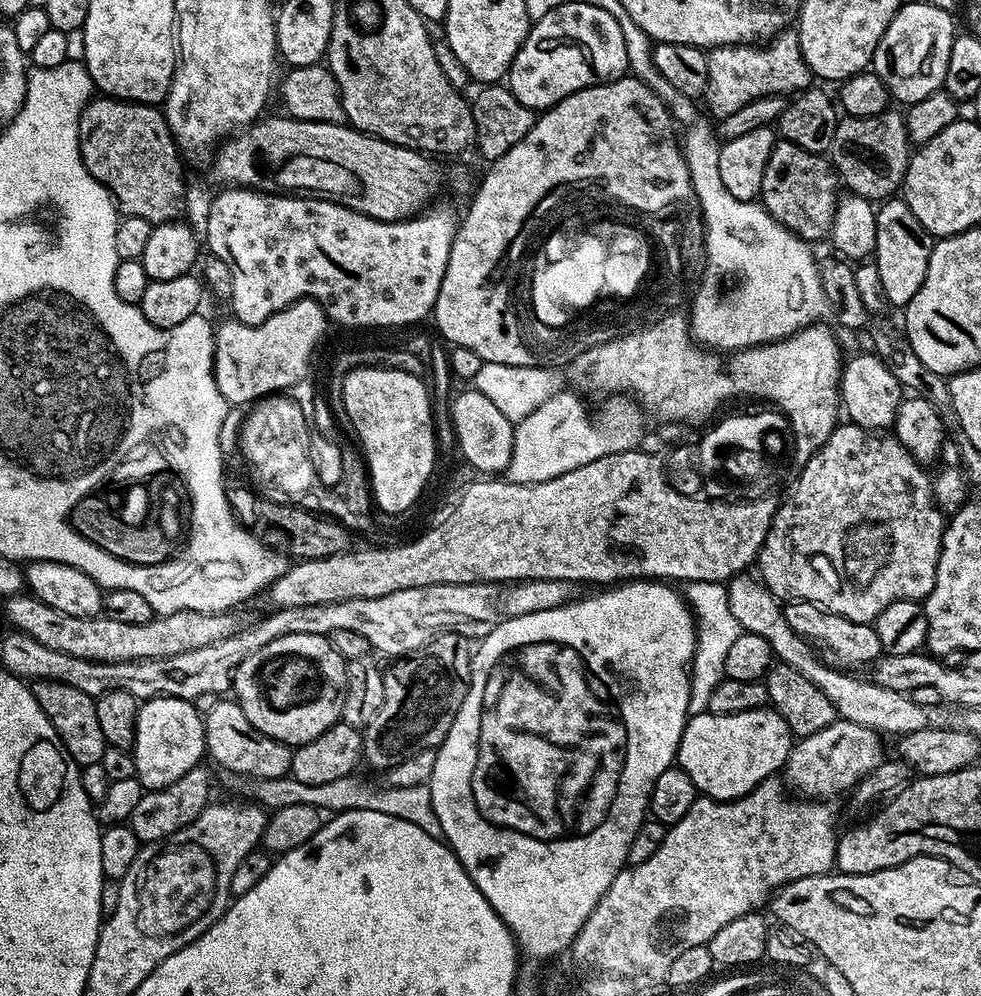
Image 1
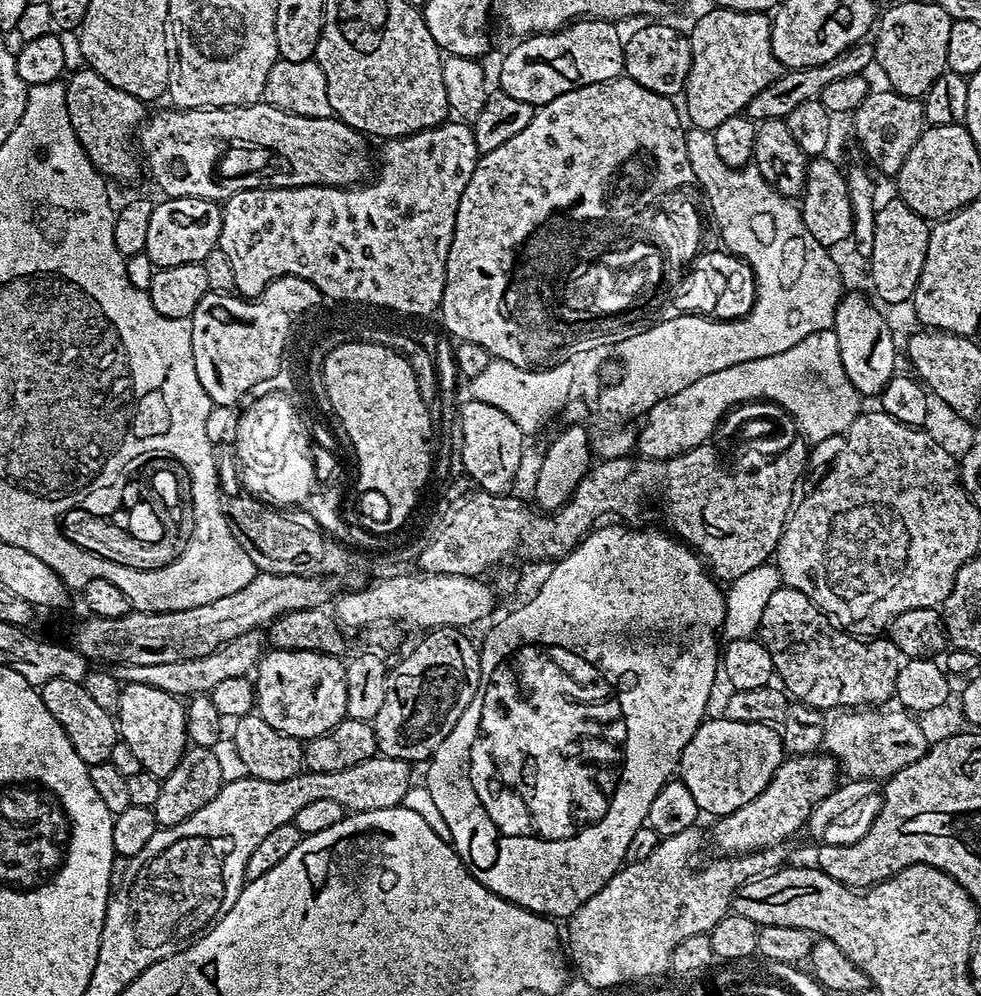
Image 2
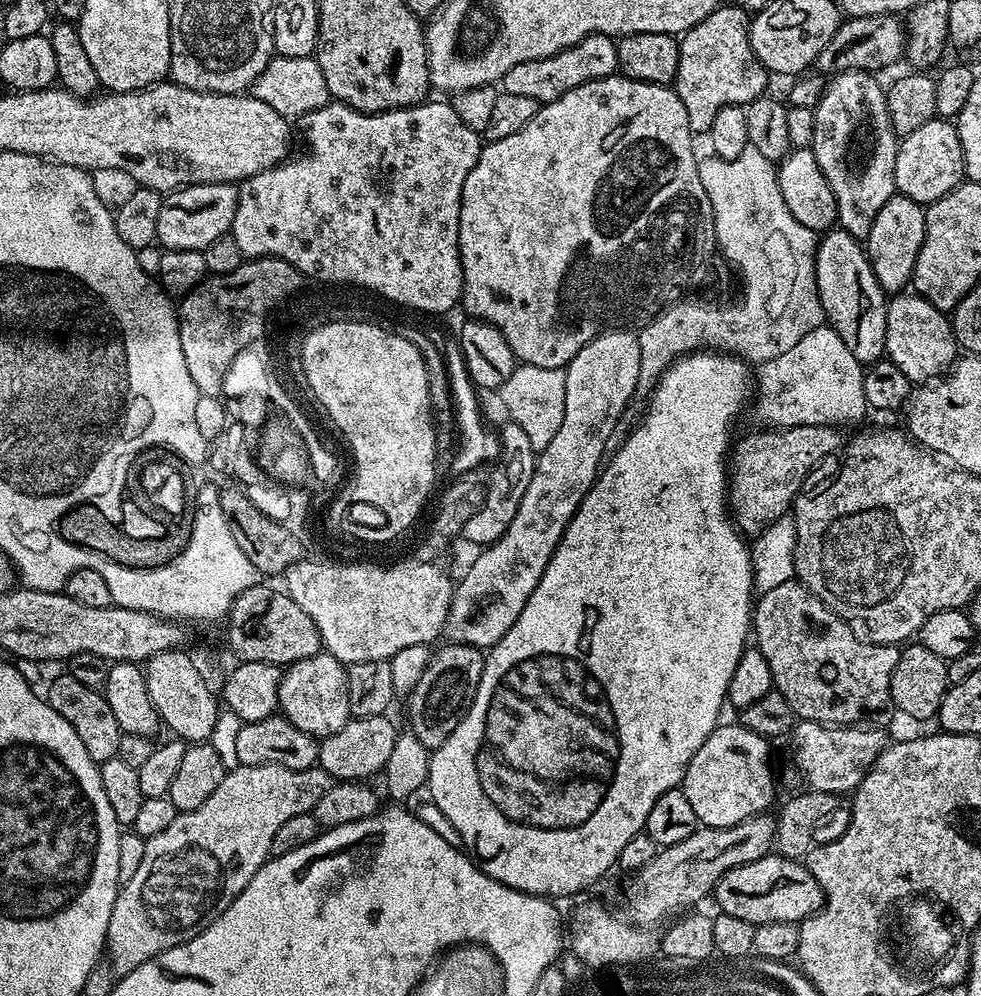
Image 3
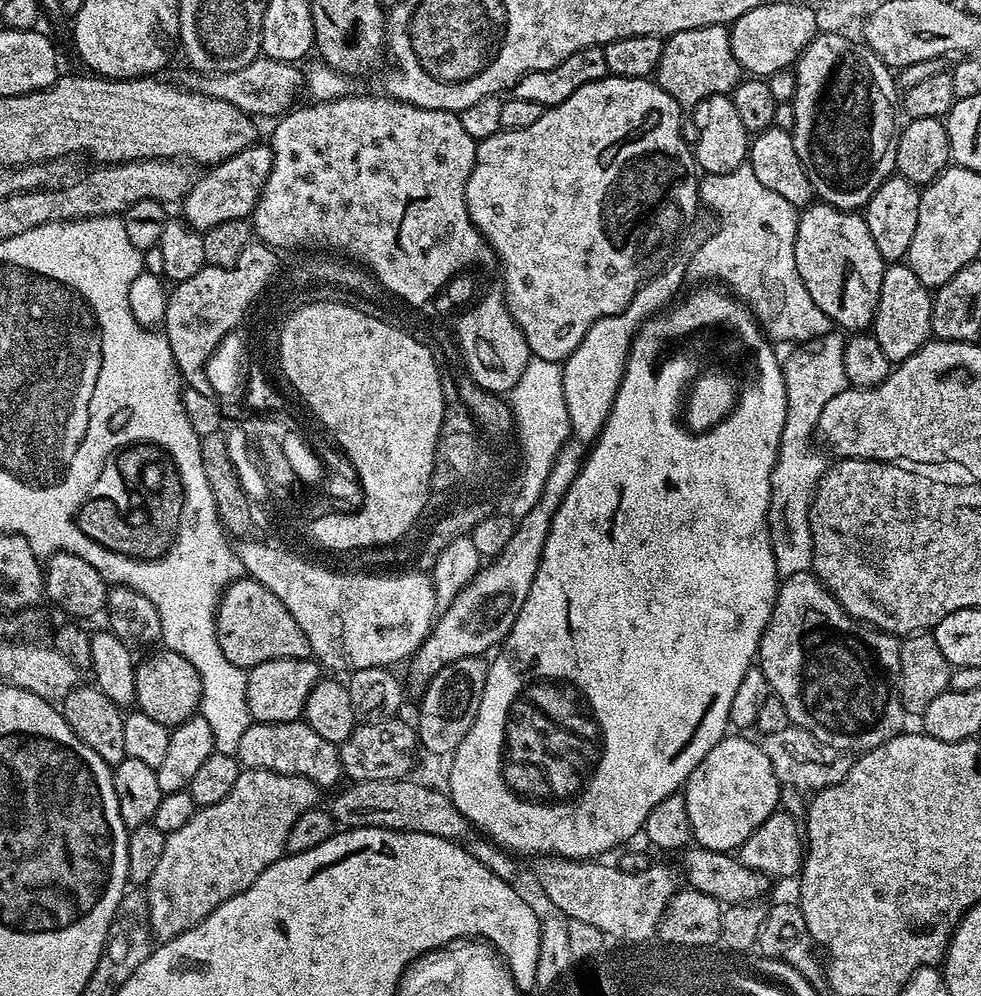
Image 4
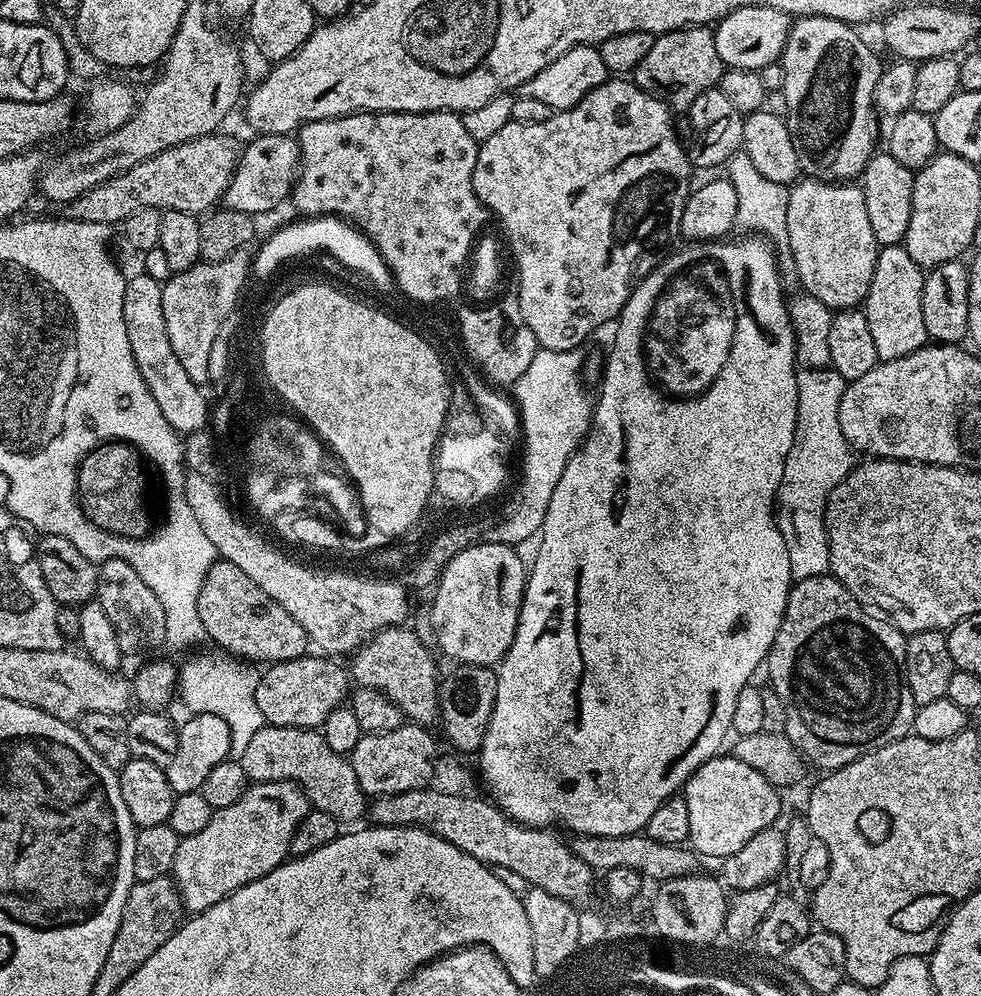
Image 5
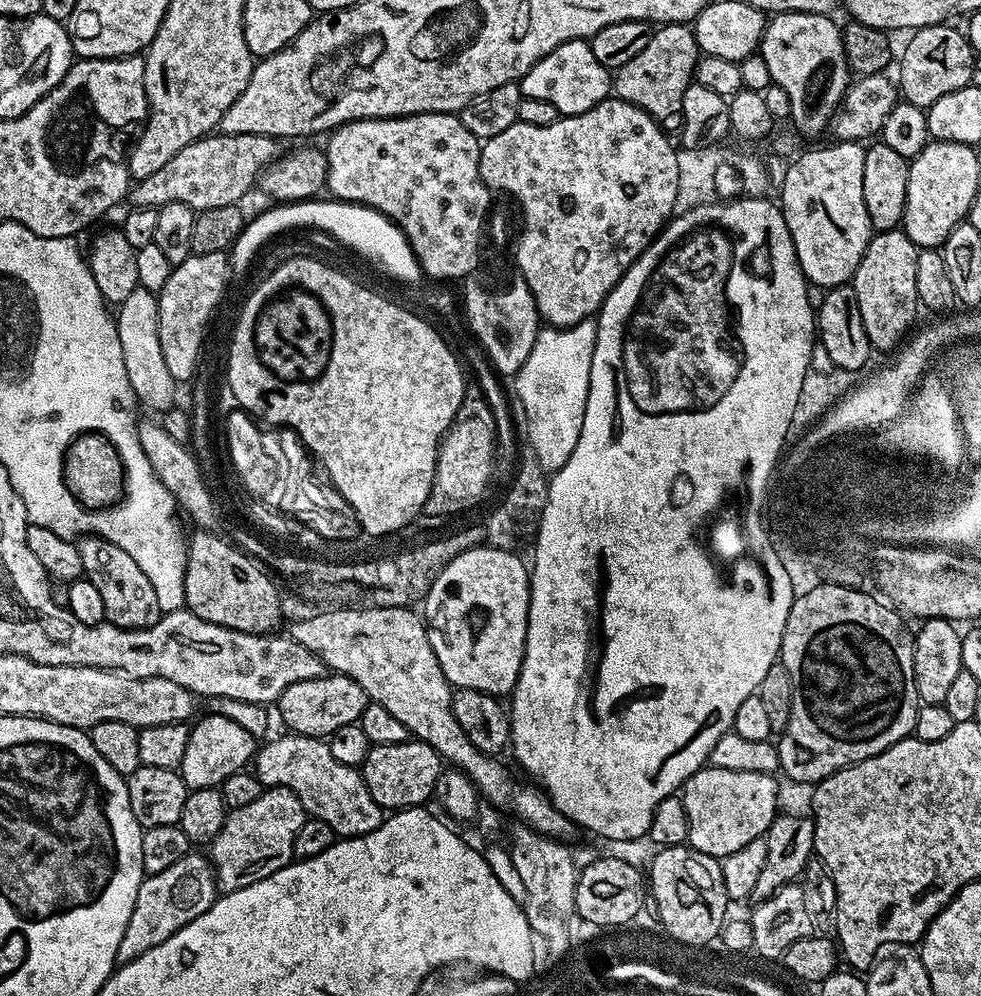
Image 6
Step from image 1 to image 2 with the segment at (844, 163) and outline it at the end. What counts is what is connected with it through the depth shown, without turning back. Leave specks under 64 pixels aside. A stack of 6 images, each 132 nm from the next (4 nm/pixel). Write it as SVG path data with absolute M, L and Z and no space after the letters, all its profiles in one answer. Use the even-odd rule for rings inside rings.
M891 90L884 92L869 91L862 106L851 117L852 132L864 151L864 156L888 178L895 177L902 170L902 162L906 162L906 154L914 150L914 142L924 133L926 121L924 106L917 97L903 96Z

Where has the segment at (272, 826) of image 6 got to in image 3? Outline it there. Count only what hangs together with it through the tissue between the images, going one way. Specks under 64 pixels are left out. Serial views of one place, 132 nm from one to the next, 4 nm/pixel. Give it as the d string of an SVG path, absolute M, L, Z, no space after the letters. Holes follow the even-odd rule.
M242 764L225 771L218 790L214 790L214 794L210 794L210 798L206 798L206 802L202 802L202 806L198 806L198 810L177 814L174 822L170 822L170 826L166 826L166 830L162 830L162 834L154 834L154 838L145 841L145 857L142 858L141 865L138 866L133 877L117 891L116 898L112 902L110 922L106 926L106 960L113 973L117 977L128 976L150 958L154 958L179 944L189 944L194 937L202 934L202 930L209 928L231 906L234 898L238 898L238 894L242 894L242 890L250 882L250 878L254 878L254 874L272 856L272 839L278 826L282 826L282 822L294 818L294 814L311 812L313 806L318 802L318 798L322 798L322 794L326 794L326 790L330 790L333 783L332 776L326 774L326 770L322 770L319 766L306 770L286 770L286 766L246 766Z

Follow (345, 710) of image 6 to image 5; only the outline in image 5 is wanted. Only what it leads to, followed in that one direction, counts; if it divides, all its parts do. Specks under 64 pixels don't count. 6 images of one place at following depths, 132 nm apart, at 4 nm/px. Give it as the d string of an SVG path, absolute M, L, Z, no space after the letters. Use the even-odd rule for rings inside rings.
M305 654L297 660L269 665L259 677L255 688L255 701L267 725L318 728L331 710L343 705L350 687L347 669L324 654ZM344 699L344 700L343 700Z

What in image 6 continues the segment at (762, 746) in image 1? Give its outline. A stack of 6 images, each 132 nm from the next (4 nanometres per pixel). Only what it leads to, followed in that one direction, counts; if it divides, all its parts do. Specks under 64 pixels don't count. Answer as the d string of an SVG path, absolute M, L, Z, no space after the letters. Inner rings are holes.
M711 766L698 769L682 789L686 818L690 822L690 847L723 858L746 846L746 842L763 836L778 815L776 803L780 800L780 788L776 779L775 775L746 770L718 770Z

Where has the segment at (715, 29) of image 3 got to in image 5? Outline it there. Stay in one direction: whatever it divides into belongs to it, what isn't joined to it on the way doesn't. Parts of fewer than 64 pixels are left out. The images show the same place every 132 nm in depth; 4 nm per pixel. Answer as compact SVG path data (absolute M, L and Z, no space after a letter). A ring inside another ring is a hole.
M689 26L673 32L661 32L650 46L646 58L630 74L631 79L644 92L657 96L663 104L676 114L687 113L694 98L706 90L717 87L726 66L718 58L718 46L714 46L715 31L708 26Z

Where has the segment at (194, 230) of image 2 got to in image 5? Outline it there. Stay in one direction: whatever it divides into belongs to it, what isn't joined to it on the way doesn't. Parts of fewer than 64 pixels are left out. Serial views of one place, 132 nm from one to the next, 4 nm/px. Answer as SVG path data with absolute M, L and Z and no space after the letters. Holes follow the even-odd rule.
M257 135L241 151L236 172L226 186L222 197L223 207L241 210L253 216L264 214L291 195L292 185L299 167L299 141L291 135Z

